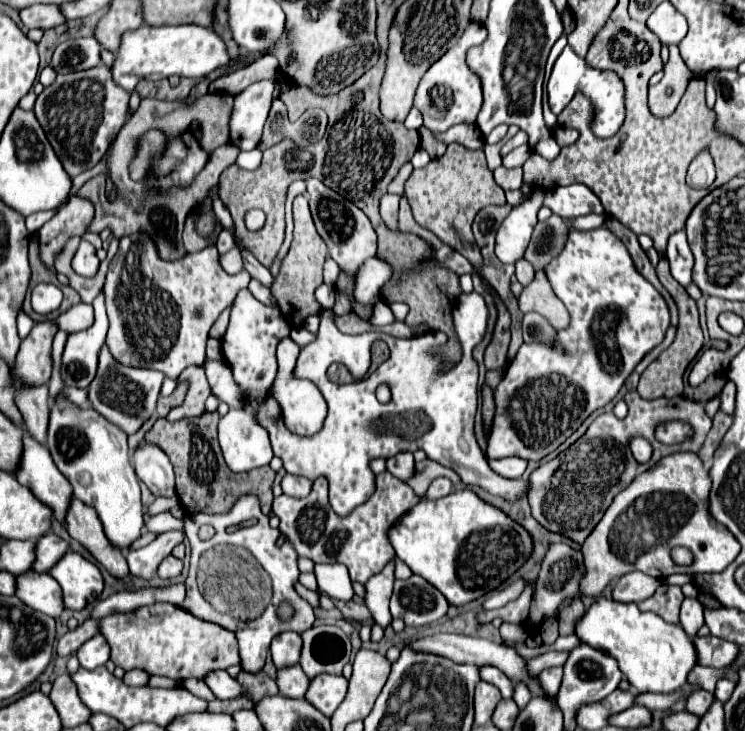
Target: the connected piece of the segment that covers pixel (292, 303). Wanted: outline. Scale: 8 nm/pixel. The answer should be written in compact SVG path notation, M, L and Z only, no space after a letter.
M298 195L293 202L292 213L294 220L292 247L290 247L288 255L282 259L280 273L274 279L270 291L278 303L284 319L288 321L288 325L302 327L310 315L320 313L320 305L314 297L314 291L322 285L322 265L328 255L328 249L314 227L308 199L303 195Z

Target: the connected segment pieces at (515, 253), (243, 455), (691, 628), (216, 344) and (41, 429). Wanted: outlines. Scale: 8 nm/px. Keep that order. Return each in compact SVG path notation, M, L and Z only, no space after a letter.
M534 189L532 199L520 207L514 207L510 215L502 221L495 238L495 254L500 261L514 264L524 255L532 229L538 221L536 213L542 207L542 199L544 199L544 191Z
M230 409L228 415L220 419L218 441L226 465L234 473L252 471L256 467L268 465L272 459L272 447L266 429L262 429L246 409Z
M686 597L682 601L682 609L680 609L680 625L682 629L694 637L698 633L698 629L704 625L704 607L698 599Z
M210 337L206 345L206 358L216 359L223 361L223 355L221 351L221 340Z
M42 385L40 389L28 389L28 393L16 391L16 405L22 413L24 431L38 443L46 443L46 431L48 431L48 387Z

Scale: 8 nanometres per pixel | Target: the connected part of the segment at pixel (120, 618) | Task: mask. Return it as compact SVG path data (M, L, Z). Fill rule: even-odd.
M156 603L132 613L108 615L100 619L98 631L110 645L110 659L124 671L142 669L150 675L172 679L204 679L204 673L208 671L228 669L230 665L240 663L238 643L232 631L200 621L192 613L170 603Z

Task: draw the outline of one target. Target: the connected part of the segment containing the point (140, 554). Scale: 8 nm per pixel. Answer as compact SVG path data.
M168 531L168 533L158 535L158 539L152 541L150 545L146 545L142 549L128 551L126 559L128 559L128 565L130 565L130 575L140 577L144 581L150 581L156 575L162 559L168 557L172 547L182 543L182 539L184 539L184 533Z

